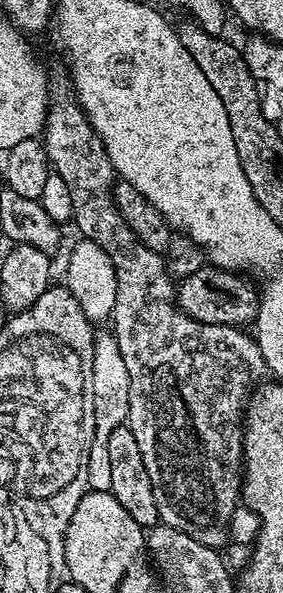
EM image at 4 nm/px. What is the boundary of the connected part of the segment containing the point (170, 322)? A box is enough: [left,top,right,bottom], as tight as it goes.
[43,101,255,549]

